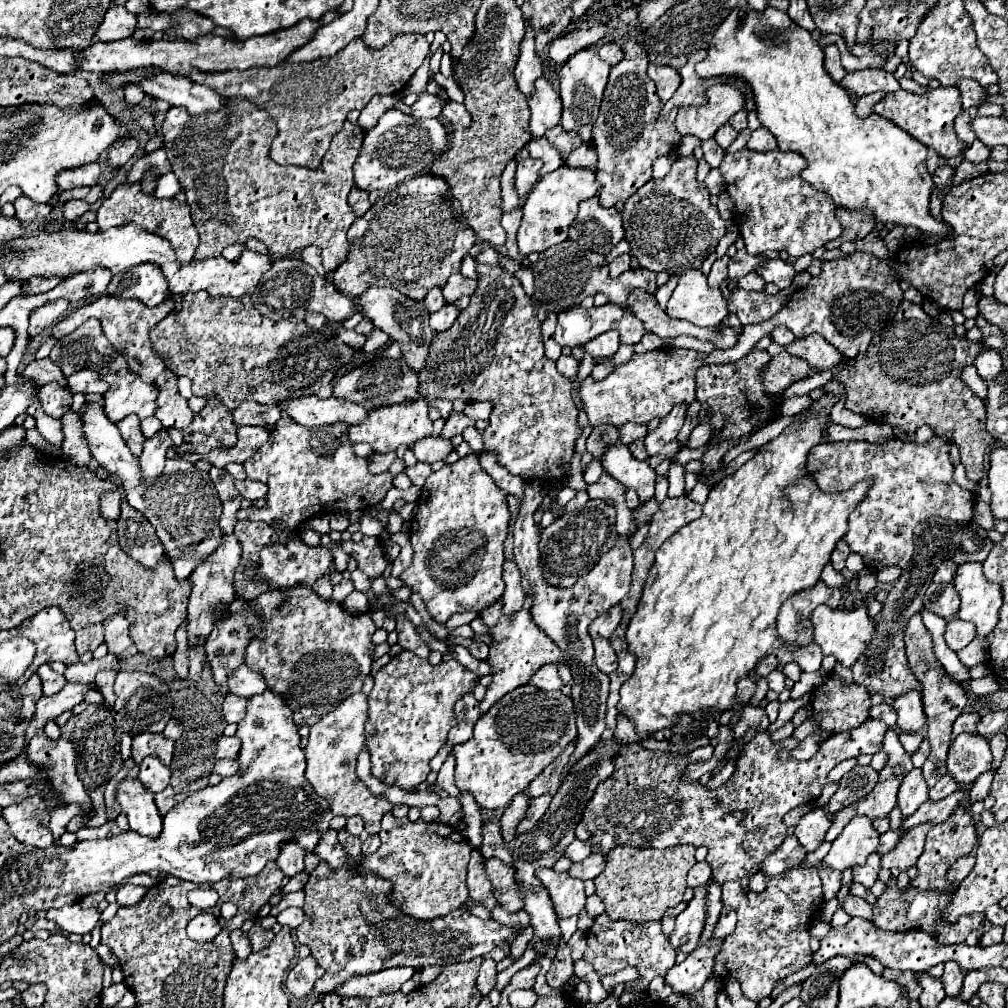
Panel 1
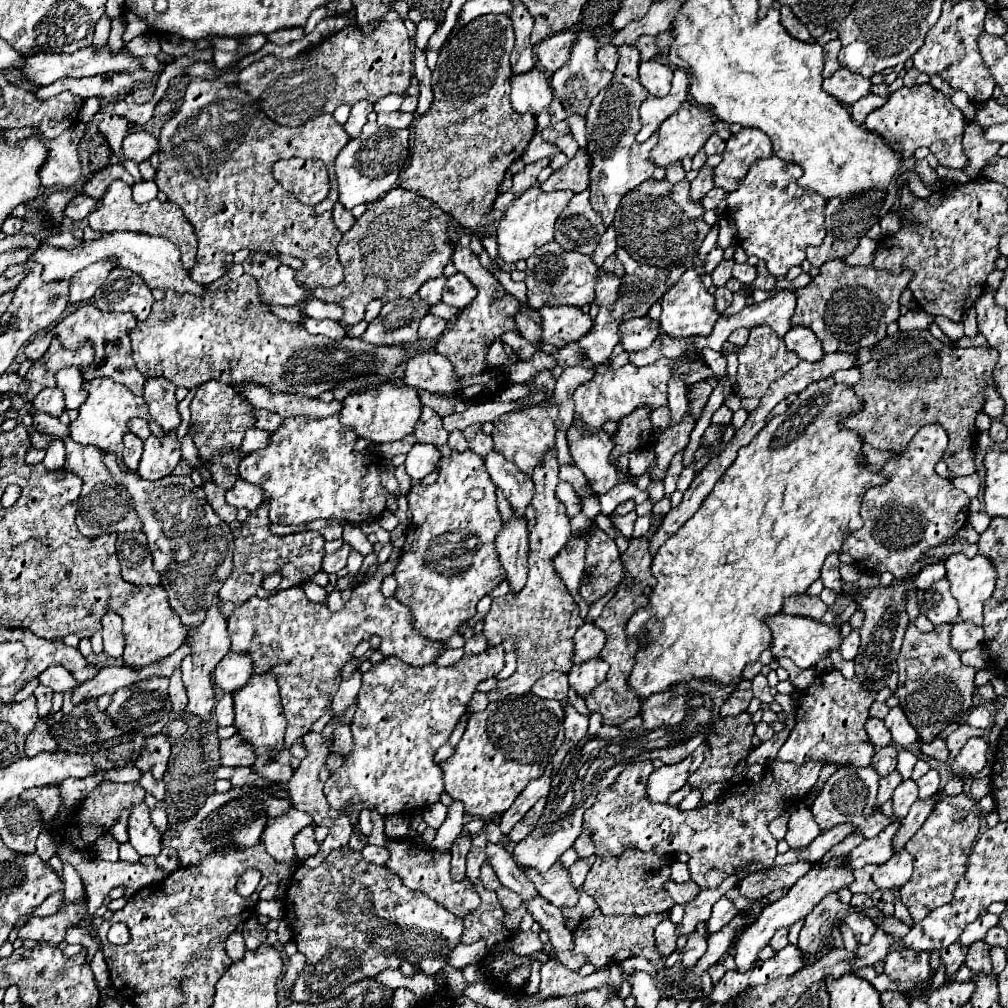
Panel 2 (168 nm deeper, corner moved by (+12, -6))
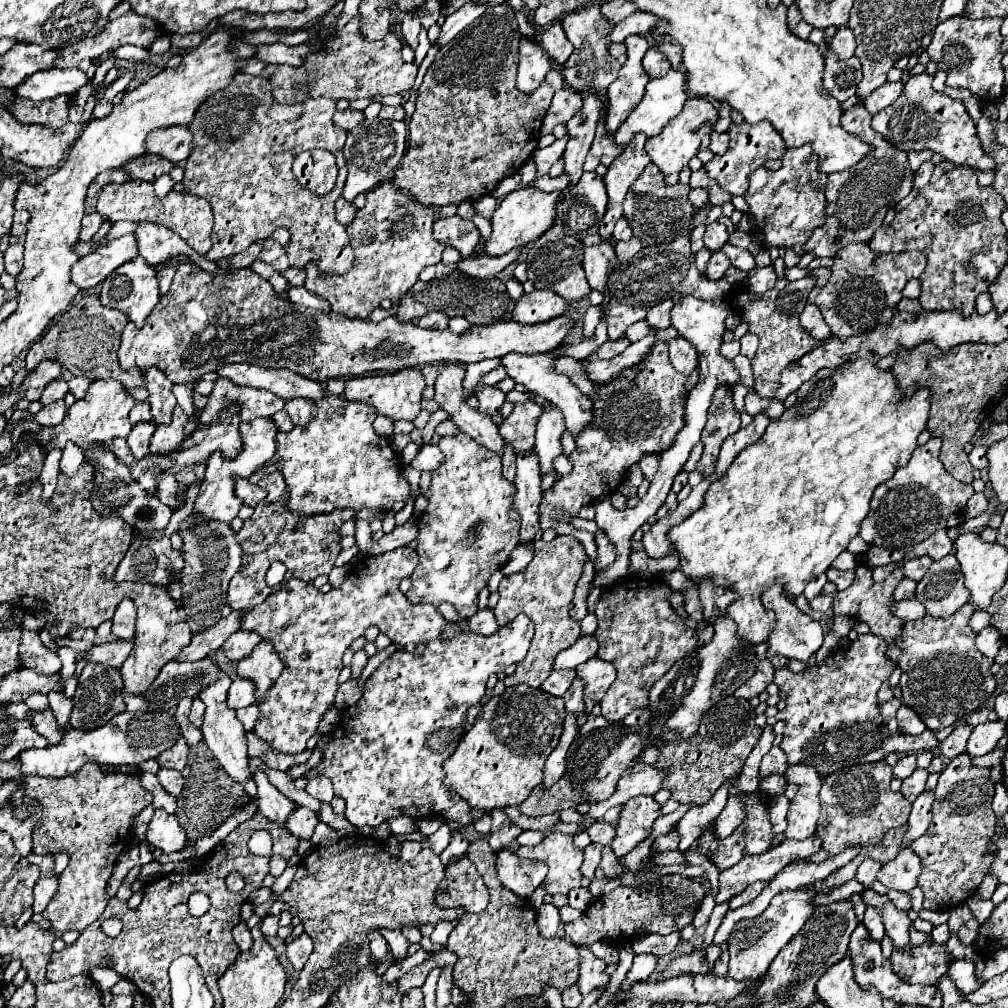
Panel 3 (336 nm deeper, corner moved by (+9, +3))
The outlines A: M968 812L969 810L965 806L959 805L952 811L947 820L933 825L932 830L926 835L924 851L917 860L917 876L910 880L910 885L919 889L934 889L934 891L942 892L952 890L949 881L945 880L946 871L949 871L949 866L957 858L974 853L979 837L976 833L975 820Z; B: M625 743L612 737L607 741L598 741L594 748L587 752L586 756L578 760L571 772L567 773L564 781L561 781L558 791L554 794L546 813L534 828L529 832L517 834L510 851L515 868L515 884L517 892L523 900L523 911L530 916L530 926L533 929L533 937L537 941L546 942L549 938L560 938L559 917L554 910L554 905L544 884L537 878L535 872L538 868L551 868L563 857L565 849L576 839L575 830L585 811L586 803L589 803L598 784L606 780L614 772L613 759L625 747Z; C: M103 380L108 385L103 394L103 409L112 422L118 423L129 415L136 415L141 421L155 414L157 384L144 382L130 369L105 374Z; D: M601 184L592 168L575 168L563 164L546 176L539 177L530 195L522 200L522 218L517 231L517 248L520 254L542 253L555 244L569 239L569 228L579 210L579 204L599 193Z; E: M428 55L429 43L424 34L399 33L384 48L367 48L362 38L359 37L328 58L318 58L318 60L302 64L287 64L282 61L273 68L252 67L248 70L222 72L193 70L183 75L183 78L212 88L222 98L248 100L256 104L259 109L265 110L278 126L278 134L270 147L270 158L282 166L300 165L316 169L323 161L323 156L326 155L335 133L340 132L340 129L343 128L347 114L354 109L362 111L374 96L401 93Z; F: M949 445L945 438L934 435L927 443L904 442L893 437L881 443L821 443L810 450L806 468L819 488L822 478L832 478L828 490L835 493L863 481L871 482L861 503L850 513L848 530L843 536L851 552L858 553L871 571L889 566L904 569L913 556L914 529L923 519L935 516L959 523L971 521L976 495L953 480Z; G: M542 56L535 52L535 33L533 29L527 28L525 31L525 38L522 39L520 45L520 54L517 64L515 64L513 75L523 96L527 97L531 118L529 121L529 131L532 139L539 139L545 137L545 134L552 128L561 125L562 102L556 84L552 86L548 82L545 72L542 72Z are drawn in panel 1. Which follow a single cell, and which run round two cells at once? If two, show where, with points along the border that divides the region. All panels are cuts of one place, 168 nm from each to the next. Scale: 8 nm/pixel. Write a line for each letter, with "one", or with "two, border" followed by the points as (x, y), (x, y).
A: one
B: one
C: one
D: one
E: one
F: one
G: two, border (544, 75), (535, 82), (533, 94), (527, 97)

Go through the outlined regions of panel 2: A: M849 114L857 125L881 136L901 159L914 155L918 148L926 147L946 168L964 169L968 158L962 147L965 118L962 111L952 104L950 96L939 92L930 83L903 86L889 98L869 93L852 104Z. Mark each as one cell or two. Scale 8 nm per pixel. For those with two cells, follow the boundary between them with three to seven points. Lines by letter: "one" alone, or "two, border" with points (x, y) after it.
A: two, border (888, 98), (865, 118), (863, 124)

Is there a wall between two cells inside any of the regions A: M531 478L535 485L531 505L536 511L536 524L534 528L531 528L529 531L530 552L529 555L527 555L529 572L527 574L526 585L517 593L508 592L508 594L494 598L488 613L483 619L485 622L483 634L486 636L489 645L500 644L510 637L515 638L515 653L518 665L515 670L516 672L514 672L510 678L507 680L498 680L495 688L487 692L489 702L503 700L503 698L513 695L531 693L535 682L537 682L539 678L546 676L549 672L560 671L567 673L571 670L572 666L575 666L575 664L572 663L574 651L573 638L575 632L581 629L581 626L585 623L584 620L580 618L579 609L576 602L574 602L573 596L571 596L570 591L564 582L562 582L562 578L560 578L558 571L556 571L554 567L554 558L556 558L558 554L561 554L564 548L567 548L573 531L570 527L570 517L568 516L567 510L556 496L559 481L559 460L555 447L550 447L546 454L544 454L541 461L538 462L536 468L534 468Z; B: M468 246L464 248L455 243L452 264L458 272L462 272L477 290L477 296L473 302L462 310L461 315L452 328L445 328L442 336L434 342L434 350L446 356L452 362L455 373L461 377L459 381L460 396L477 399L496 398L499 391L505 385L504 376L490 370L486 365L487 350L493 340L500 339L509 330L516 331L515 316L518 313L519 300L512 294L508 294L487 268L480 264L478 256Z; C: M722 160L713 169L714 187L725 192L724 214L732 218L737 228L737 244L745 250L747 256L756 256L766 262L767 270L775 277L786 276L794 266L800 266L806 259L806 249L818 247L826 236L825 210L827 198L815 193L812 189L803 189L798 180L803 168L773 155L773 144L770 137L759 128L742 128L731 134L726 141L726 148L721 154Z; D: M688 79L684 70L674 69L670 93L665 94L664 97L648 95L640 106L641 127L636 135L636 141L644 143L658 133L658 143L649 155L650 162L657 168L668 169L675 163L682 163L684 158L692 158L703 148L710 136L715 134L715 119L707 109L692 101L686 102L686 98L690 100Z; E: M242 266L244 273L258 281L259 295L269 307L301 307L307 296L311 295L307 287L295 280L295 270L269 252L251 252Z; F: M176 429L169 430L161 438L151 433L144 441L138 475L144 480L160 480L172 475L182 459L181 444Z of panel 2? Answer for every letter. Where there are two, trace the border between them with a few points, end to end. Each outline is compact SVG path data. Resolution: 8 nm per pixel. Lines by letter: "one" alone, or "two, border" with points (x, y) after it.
A: one
B: one
C: two, border (772, 155), (755, 161), (738, 183), (737, 188), (725, 193)
D: two, border (685, 102), (659, 126), (656, 130), (657, 132)
E: one
F: one

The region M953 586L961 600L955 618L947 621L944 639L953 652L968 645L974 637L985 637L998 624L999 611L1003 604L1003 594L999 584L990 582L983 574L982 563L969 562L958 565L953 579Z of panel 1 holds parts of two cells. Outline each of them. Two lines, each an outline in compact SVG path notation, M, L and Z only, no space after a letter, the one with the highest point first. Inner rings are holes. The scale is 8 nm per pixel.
M982 563L958 565L953 586L961 600L955 618L972 623L975 637L985 637L998 624L1003 594L999 584L990 582L983 574Z
M953 618L947 621L944 639L946 644L953 652L959 652L960 649L968 645L975 637L975 627L972 623Z

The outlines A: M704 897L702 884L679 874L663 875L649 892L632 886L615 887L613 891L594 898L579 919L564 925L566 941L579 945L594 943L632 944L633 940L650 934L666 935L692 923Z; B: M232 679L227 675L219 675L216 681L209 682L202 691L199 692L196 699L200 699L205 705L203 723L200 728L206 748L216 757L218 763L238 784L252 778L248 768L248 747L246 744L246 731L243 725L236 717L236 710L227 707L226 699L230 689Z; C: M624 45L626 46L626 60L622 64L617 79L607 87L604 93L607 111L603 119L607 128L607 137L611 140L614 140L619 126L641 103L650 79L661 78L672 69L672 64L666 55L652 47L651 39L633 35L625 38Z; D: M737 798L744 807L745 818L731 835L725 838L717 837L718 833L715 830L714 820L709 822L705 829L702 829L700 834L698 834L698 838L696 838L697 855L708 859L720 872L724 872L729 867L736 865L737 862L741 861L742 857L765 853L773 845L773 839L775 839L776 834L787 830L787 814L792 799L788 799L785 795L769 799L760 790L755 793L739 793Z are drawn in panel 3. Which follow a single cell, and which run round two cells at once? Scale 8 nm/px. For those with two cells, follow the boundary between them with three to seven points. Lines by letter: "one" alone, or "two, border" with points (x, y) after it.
A: one
B: one
C: two, border (651, 47), (644, 53), (641, 59), (642, 69), (650, 78)
D: two, border (771, 799), (768, 809), (769, 818), (772, 830), (776, 833)

